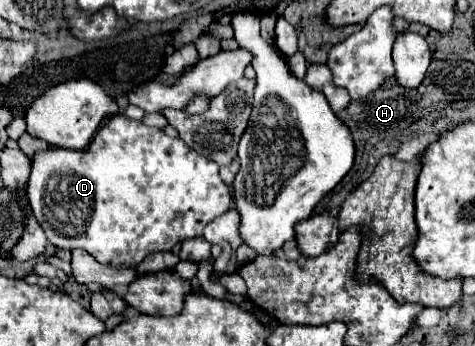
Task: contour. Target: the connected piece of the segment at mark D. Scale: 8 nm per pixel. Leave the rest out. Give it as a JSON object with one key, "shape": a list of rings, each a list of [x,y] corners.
{"shape":[[[126,116],[110,118],[86,150],[48,148],[34,154],[26,196],[46,238],[56,248],[82,248],[98,262],[114,266],[138,266],[148,254],[172,250],[188,238],[202,236],[204,226],[228,212],[232,202],[230,188],[218,176],[218,164],[214,160],[200,156],[180,138],[170,138],[162,130]]]}

